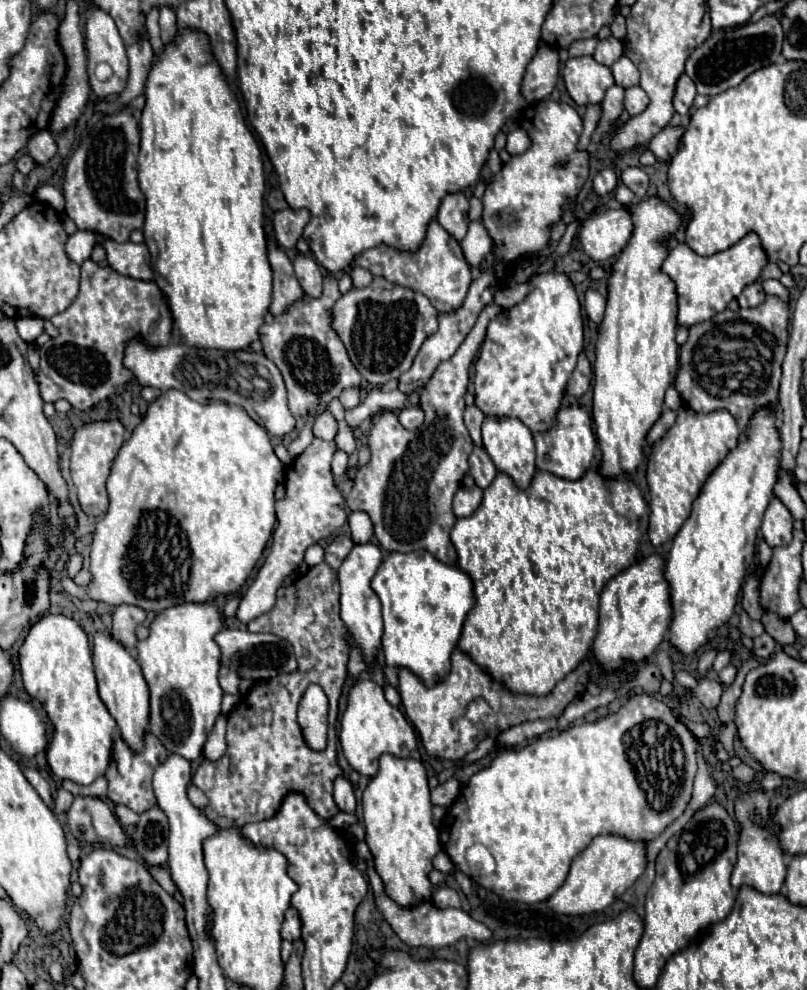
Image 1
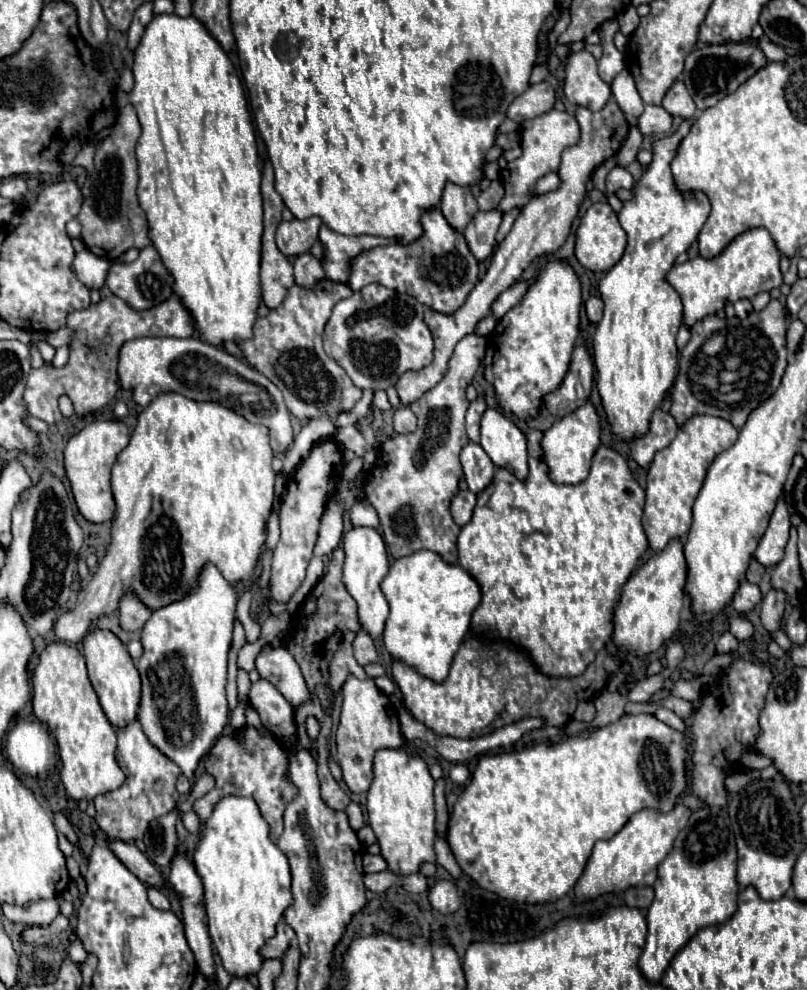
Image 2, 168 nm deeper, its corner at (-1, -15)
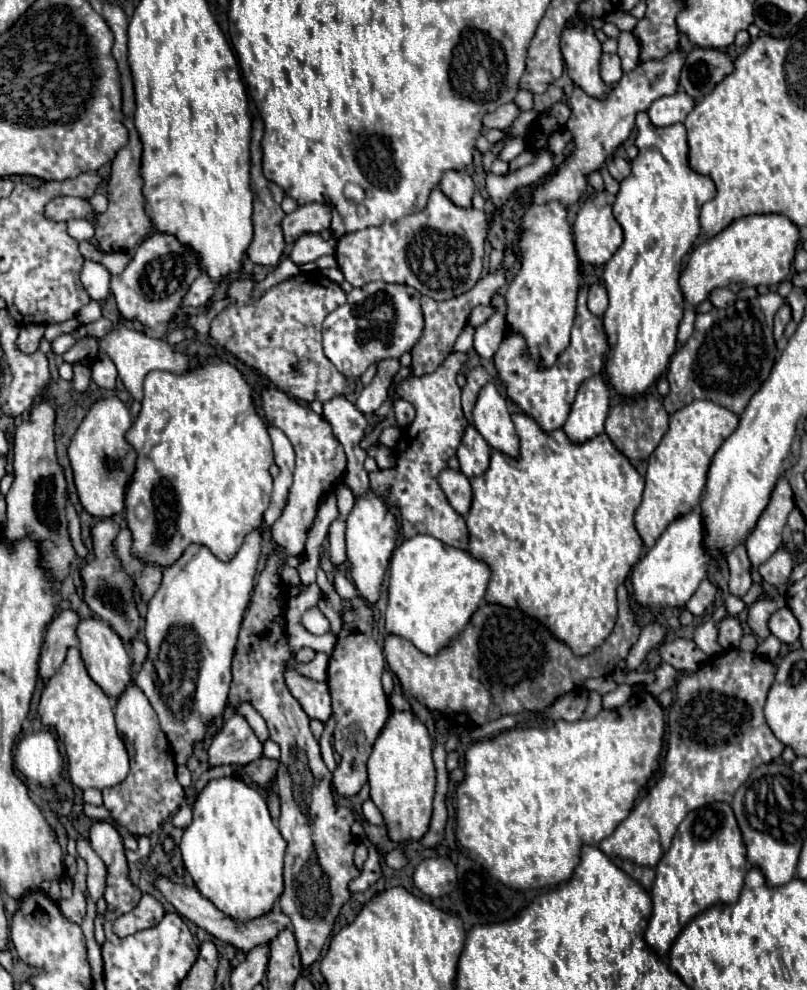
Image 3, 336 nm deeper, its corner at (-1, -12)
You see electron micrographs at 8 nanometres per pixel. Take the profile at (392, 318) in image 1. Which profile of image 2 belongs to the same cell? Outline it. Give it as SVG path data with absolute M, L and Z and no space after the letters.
M371 283L355 291L349 299L343 299L333 307L333 315L325 325L323 345L325 345L325 353L347 371L347 375L353 379L353 383L359 389L371 389L371 391L379 391L379 389L387 391L391 385L399 381L403 373L423 369L433 361L433 351L435 351L431 331L423 321L423 305L411 295L397 293L379 283Z

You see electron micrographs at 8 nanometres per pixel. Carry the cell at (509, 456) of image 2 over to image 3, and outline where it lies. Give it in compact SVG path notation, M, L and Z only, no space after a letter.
M485 384L473 408L473 424L493 450L519 456L519 438L515 434L507 404L495 384Z

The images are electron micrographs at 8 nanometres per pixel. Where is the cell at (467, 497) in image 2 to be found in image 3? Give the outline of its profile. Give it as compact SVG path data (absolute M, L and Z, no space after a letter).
M445 468L443 472L439 472L437 482L439 482L441 490L445 492L449 504L461 516L465 516L471 508L471 484L469 484L467 476L463 476L463 472L459 472L459 470Z

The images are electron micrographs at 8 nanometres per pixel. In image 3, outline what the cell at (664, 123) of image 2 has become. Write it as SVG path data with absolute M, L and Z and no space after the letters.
M677 90L671 96L663 96L655 100L647 114L655 126L671 126L671 124L683 122L693 106L695 106L695 100L691 100L687 92Z

